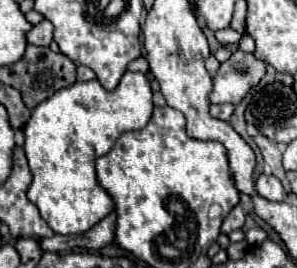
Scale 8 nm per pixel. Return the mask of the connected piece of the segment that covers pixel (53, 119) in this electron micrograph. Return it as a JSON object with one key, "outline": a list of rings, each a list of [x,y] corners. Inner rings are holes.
{"outline":[[[127,71],[117,89],[113,91],[107,91],[97,79],[87,83],[77,81],[71,87],[59,89],[53,97],[41,101],[41,105],[33,109],[31,119],[25,125],[25,153],[29,159],[29,169],[33,173],[33,183],[27,191],[27,197],[31,203],[37,205],[41,217],[55,233],[59,235],[85,233],[113,211],[113,199],[97,181],[95,161],[111,151],[121,133],[137,131],[147,125],[153,113],[151,97],[153,91],[147,75]]]}

